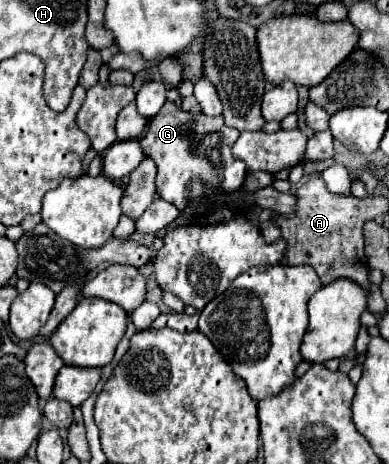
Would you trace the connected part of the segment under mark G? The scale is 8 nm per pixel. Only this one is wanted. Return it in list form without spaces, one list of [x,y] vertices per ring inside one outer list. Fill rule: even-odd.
[[[166,102],[162,106],[162,110],[154,118],[148,120],[146,132],[140,138],[142,152],[148,158],[152,158],[156,162],[156,168],[158,168],[158,174],[156,174],[158,196],[164,198],[166,202],[174,204],[176,208],[184,210],[188,206],[188,184],[194,178],[200,178],[214,192],[238,190],[244,184],[244,178],[246,178],[246,164],[236,160],[230,152],[230,148],[232,148],[232,144],[236,142],[238,136],[240,136],[238,130],[226,128],[222,116],[216,116],[216,118],[208,118],[204,114],[194,116],[194,114],[184,112],[176,104]],[[208,132],[218,132],[220,134],[220,158],[218,158],[218,162],[212,162],[204,156],[196,156],[190,150],[196,144],[196,140],[200,140],[200,136],[204,136]]]

